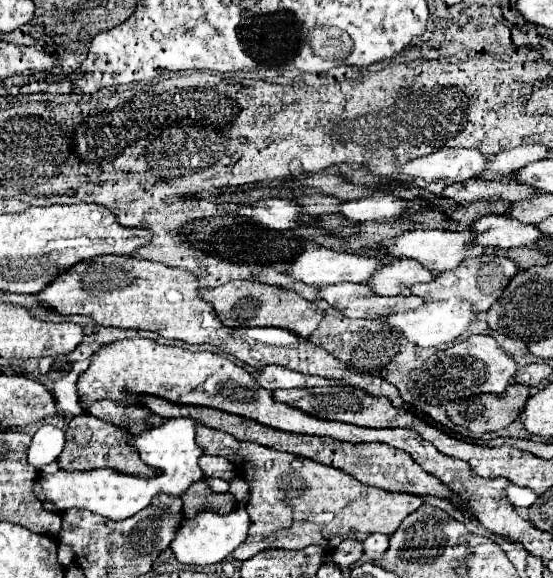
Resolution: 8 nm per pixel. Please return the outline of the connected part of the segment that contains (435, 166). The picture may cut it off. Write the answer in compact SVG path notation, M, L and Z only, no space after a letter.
M441 148L439 152L403 164L397 172L413 178L423 178L425 182L455 184L479 176L485 166L487 158L479 150Z

